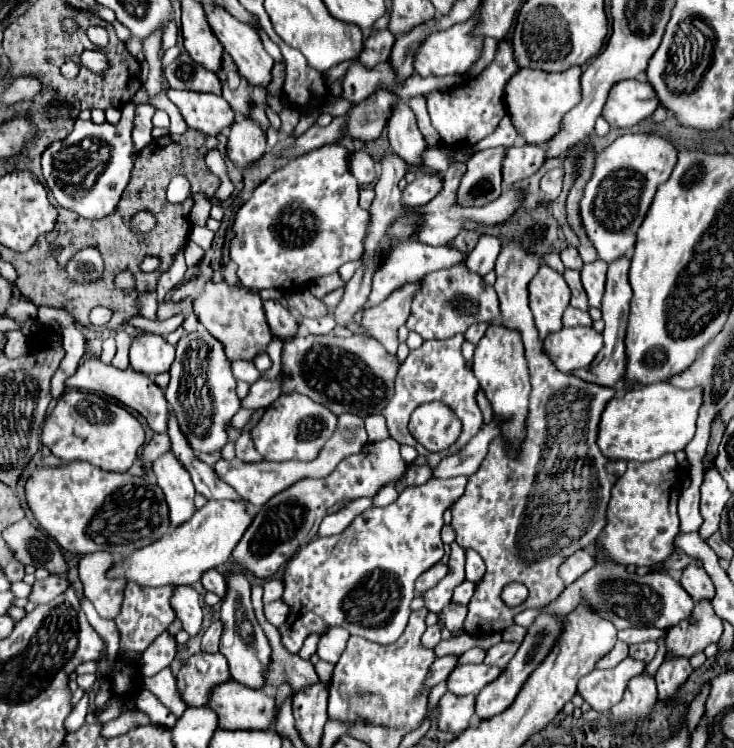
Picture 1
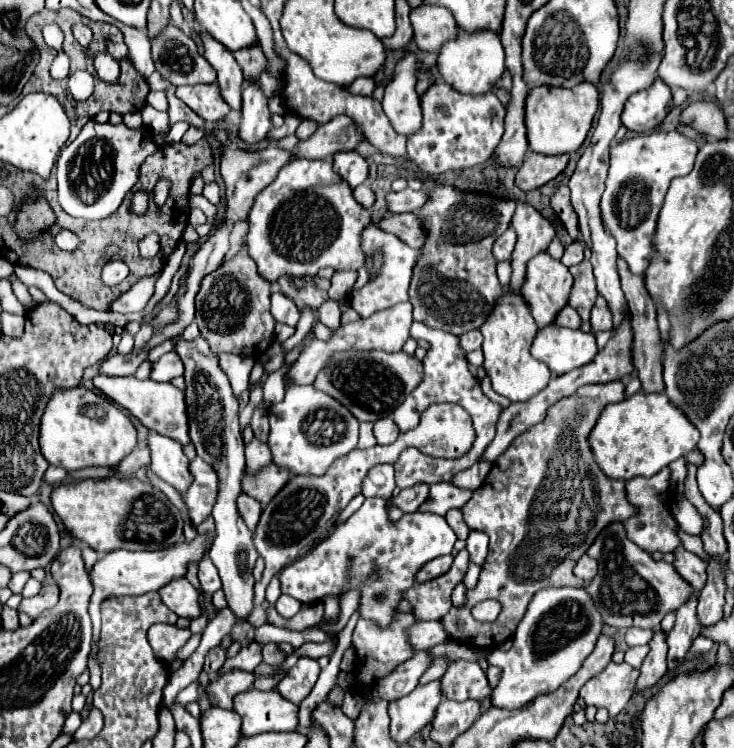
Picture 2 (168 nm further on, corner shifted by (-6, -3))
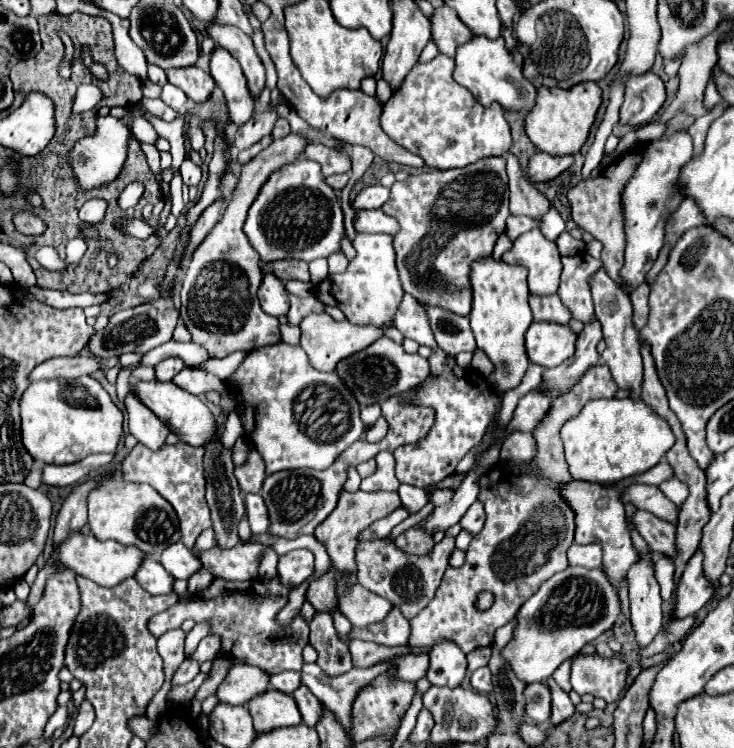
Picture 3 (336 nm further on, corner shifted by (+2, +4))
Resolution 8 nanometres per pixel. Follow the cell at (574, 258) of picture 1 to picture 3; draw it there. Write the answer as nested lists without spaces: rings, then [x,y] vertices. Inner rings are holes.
[[[564,231],[558,239],[556,239],[556,245],[558,245],[558,249],[560,249],[560,255],[574,255],[574,253],[580,253],[580,251],[584,251],[584,241],[578,241],[578,239],[574,239],[568,231]]]

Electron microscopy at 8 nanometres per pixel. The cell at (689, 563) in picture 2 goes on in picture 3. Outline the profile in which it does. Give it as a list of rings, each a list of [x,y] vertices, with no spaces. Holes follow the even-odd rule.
[[[636,511],[628,525],[632,529],[636,529],[642,539],[654,549],[654,553],[664,553],[668,557],[674,557],[676,549],[674,549],[674,533],[676,527],[672,523],[668,523],[666,519],[660,519],[648,511]]]

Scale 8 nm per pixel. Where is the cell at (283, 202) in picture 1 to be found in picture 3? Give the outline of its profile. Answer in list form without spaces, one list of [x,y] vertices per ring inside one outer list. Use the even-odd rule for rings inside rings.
[[[302,157],[274,171],[248,211],[244,233],[262,261],[302,259],[310,263],[336,253],[344,237],[344,215],[334,189],[324,183],[320,165]]]

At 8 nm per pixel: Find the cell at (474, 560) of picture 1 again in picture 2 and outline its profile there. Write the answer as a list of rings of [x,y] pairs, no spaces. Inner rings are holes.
[[[470,532],[466,550],[470,552],[470,562],[474,562],[476,566],[484,566],[488,556],[488,536],[484,536],[484,532]]]

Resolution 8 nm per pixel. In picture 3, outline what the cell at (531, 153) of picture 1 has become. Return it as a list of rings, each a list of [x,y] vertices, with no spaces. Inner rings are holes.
[[[536,153],[530,159],[530,167],[528,167],[528,177],[536,183],[544,183],[544,181],[552,181],[556,179],[560,173],[564,173],[566,169],[570,169],[574,165],[574,157],[566,155],[566,157],[554,157],[548,153]]]

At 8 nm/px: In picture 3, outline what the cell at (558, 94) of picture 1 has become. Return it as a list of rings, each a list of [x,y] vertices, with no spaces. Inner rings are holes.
[[[580,83],[568,91],[540,87],[536,107],[526,115],[526,133],[530,141],[550,155],[576,155],[588,139],[590,127],[596,121],[596,113],[602,105],[602,89],[598,83]]]

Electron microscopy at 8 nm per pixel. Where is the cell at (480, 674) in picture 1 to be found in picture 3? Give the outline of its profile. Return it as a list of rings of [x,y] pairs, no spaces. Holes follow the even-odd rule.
[[[440,639],[430,655],[428,679],[432,685],[458,687],[466,675],[466,655],[450,639]]]

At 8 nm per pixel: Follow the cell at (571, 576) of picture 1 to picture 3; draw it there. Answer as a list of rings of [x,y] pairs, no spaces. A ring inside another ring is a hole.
[[[572,543],[568,549],[568,561],[570,561],[570,565],[600,567],[602,565],[602,547],[598,543],[590,543],[590,545]]]

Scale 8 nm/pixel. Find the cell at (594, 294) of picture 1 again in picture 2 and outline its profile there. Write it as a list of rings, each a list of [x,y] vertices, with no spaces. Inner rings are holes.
[[[598,294],[596,298],[596,304],[592,308],[592,332],[598,332],[598,330],[612,330],[612,312],[610,312],[610,306],[608,302]]]

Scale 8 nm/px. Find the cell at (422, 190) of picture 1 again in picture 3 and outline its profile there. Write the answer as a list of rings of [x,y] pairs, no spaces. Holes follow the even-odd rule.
[[[370,185],[364,187],[358,197],[352,201],[352,209],[360,211],[360,209],[380,209],[386,199],[390,197],[390,189],[382,187],[382,185]]]

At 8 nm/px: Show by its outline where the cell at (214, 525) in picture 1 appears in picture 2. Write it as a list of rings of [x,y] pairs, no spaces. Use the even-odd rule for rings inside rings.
[[[198,534],[194,540],[186,542],[176,542],[168,548],[162,550],[154,550],[154,552],[128,552],[128,550],[114,550],[112,554],[106,554],[102,560],[96,562],[90,580],[94,584],[94,594],[90,599],[90,617],[93,627],[93,637],[91,643],[91,653],[89,655],[88,670],[90,672],[89,684],[93,691],[97,690],[101,685],[101,668],[97,660],[98,640],[101,633],[101,614],[100,603],[106,596],[138,596],[138,594],[146,594],[152,590],[160,590],[162,586],[166,586],[172,580],[184,578],[188,572],[188,564],[192,562],[200,562],[206,552],[212,546],[212,538],[208,534]]]

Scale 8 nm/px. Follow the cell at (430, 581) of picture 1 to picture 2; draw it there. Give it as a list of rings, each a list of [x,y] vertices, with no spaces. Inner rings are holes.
[[[440,556],[434,558],[432,562],[428,562],[428,566],[424,566],[424,570],[420,570],[420,574],[416,574],[416,582],[428,582],[434,580],[442,574],[446,574],[452,566],[452,556]]]

